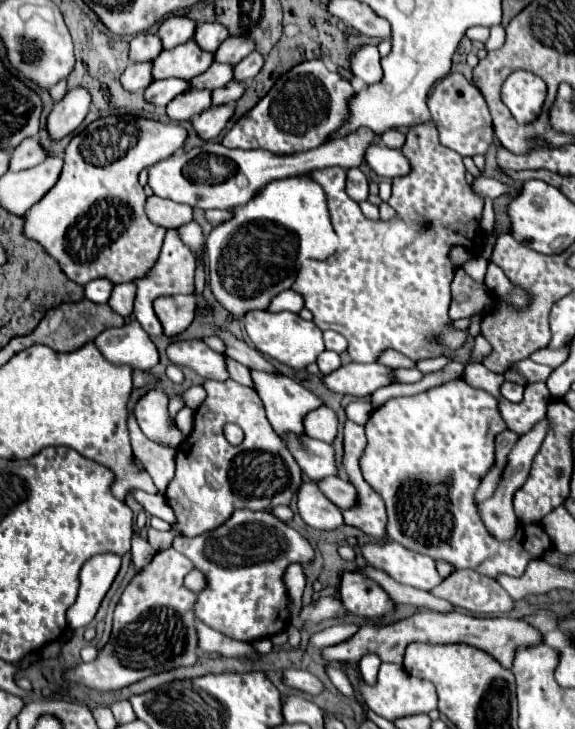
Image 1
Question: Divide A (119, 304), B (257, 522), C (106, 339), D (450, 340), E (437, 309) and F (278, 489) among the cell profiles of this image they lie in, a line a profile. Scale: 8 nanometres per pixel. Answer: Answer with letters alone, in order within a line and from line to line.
A
B
C
D E
F

